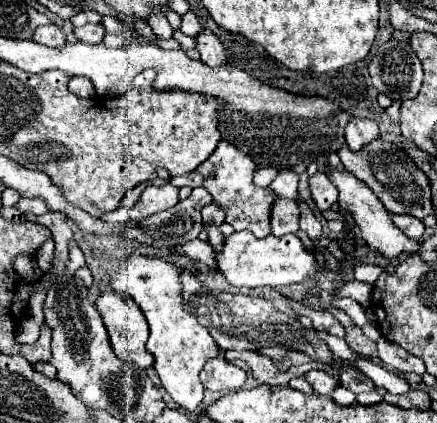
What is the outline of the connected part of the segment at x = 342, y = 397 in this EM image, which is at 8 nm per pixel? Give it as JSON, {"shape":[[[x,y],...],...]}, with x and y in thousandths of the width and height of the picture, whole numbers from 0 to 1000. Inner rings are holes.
{"shape":[[[771,915],[771,924],[762,924],[757,939],[762,939],[762,948],[767,948],[771,957],[785,957],[785,962],[808,957],[808,948],[812,948],[812,929],[794,924],[789,915]]]}

